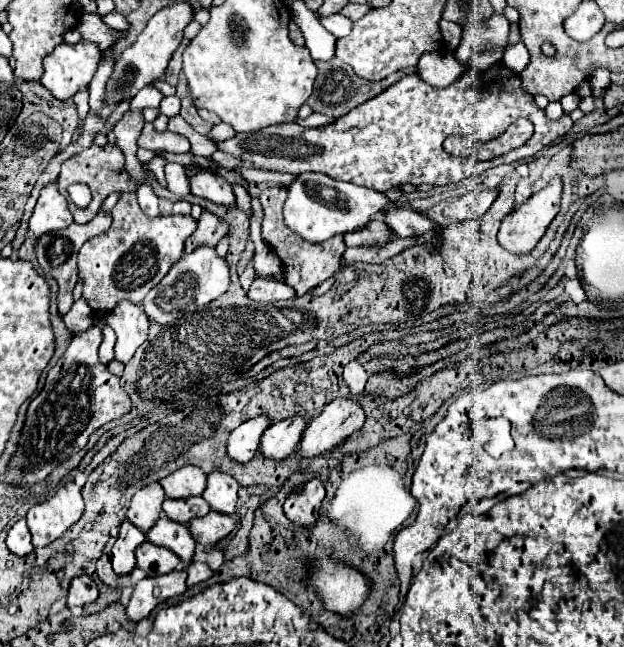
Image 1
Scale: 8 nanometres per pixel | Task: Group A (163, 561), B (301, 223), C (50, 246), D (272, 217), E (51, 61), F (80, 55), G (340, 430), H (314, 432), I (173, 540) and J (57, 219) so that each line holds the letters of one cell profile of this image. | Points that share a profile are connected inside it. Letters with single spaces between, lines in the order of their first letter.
A
B
C
D
E F
G H
I
J

